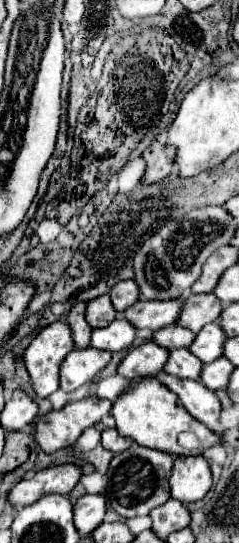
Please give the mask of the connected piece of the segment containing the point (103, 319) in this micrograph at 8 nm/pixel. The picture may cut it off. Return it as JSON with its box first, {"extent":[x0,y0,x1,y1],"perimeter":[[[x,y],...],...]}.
{"extent":[86,295,118,329],"perimeter":[[[100,295],[92,301],[86,303],[86,321],[92,329],[98,329],[98,327],[106,327],[110,325],[114,319],[118,317],[116,309],[112,307],[112,301],[110,301],[110,295]]]}

